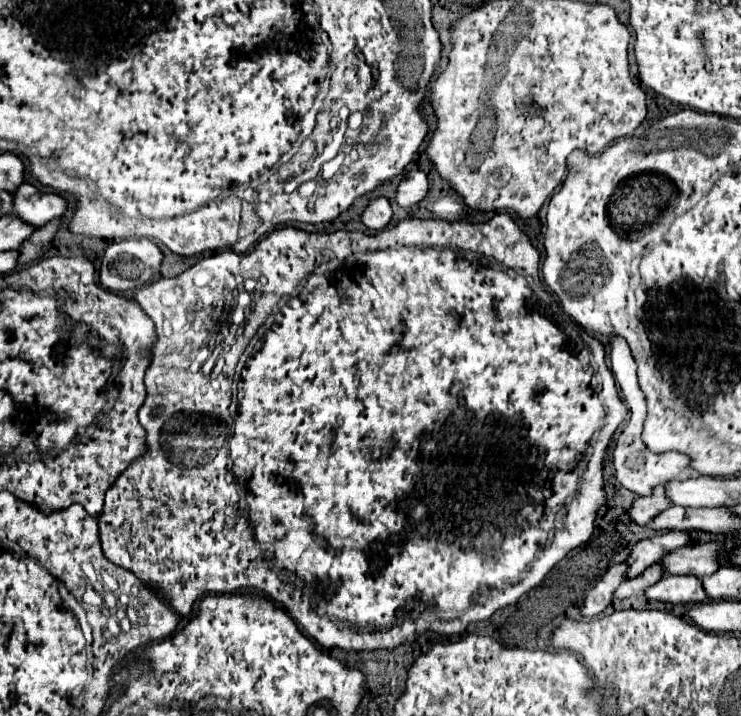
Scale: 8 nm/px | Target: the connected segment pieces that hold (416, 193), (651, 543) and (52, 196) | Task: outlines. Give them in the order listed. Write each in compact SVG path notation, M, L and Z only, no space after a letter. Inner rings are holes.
M408 172L398 186L396 202L404 208L414 206L428 196L428 190L430 190L430 186L428 186L424 172Z
M672 530L672 532L664 532L664 534L656 534L652 538L644 538L640 540L634 548L632 554L628 558L630 564L630 576L638 576L642 574L646 568L662 562L662 558L682 546L686 546L692 540L692 536L688 532L682 530Z
M24 182L16 190L14 210L22 220L28 220L34 226L44 226L68 210L68 200L54 190L44 192L42 188Z

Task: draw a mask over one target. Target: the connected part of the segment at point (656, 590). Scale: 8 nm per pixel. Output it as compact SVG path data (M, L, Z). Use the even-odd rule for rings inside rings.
M664 576L644 592L650 600L672 604L700 604L708 600L702 580L696 576Z

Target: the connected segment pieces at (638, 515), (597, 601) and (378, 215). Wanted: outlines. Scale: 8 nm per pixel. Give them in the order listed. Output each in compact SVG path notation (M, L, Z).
M658 486L654 488L652 496L648 498L638 498L632 508L630 508L630 518L636 522L636 524L650 524L660 512L664 512L666 508L670 508L672 502L670 498L666 496L666 488L664 486Z
M622 562L622 564L616 564L612 566L584 596L582 604L580 604L580 610L584 616L598 616L604 612L604 608L612 602L614 598L614 590L628 578L626 576L628 572L628 564Z
M376 198L374 202L368 204L368 208L362 214L362 222L370 228L370 230L382 230L386 228L386 224L392 218L392 206L388 198Z

